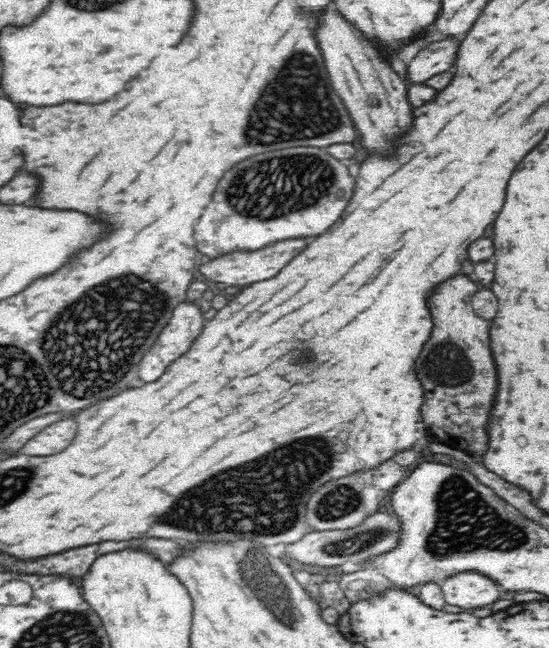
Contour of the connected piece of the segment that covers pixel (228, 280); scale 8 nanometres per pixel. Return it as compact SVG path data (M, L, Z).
M296 238L272 244L272 248L262 248L258 251L234 251L227 255L219 255L210 259L200 267L202 276L210 282L222 282L229 286L247 286L261 280L276 276L288 262L307 247L310 238Z

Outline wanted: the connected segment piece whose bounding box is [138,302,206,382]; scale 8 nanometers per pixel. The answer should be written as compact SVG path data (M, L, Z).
M194 302L180 303L176 306L172 318L164 327L164 332L160 332L158 340L155 340L148 354L138 364L140 378L144 382L158 380L176 358L190 350L192 342L200 336L206 324L202 315Z

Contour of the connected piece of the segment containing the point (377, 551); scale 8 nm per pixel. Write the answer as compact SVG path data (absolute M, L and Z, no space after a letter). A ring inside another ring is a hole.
M372 514L363 524L346 530L325 530L312 531L292 544L286 544L281 549L283 557L287 560L296 560L300 564L308 564L329 567L339 570L344 562L354 562L354 564L364 563L370 556L380 556L390 550L394 550L400 544L400 519L396 515Z

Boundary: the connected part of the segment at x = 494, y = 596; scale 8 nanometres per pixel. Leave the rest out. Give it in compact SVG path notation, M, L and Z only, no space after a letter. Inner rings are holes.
M478 572L456 573L443 580L441 589L444 590L446 605L460 606L469 611L491 607L500 600L500 586Z

